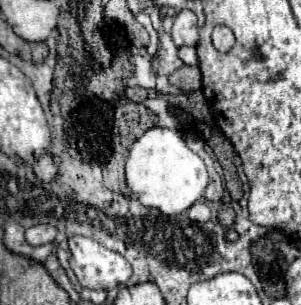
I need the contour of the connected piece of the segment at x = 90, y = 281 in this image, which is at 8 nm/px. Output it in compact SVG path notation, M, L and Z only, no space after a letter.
M70 237L68 245L72 253L70 265L82 287L112 289L128 283L132 267L122 255L88 237Z

